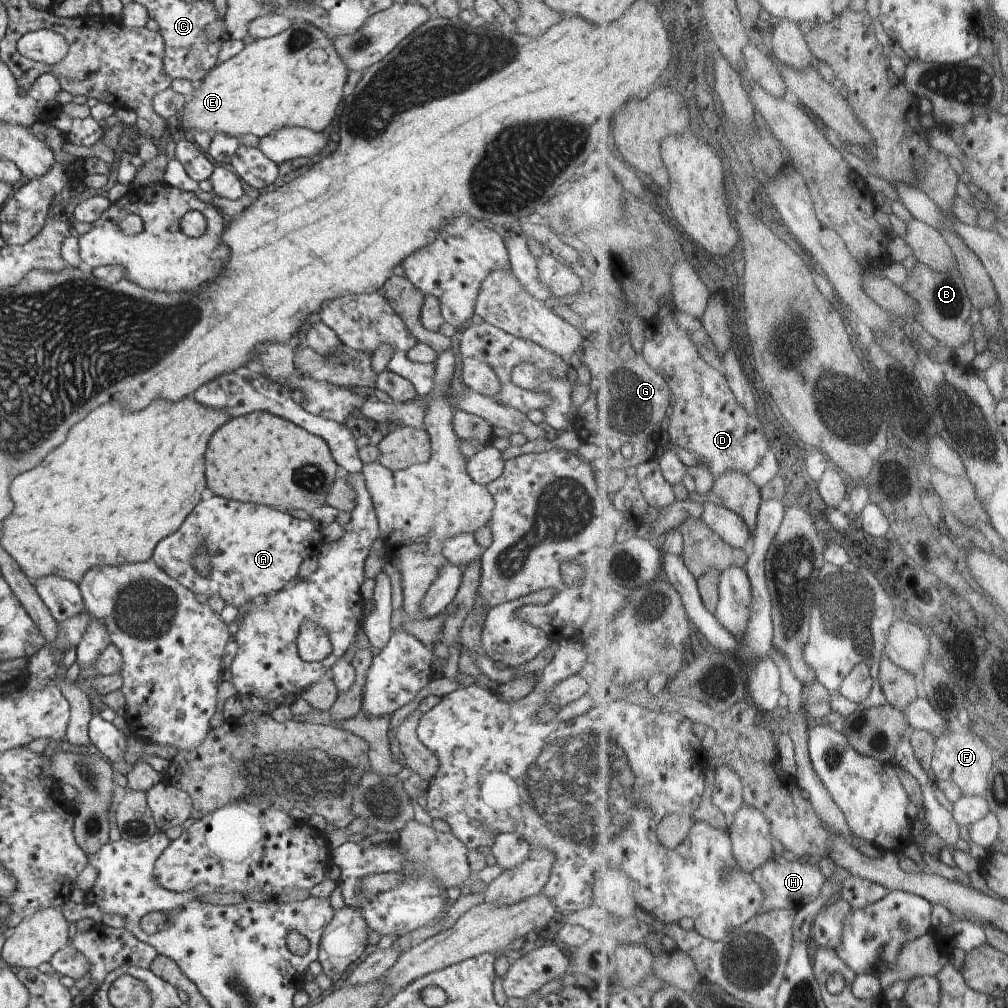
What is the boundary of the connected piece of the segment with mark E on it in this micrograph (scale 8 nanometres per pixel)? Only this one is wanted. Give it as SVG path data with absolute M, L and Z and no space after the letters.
M296 20L288 29L269 38L258 38L245 46L239 54L219 66L214 66L195 84L179 116L172 121L172 128L184 130L189 137L190 130L228 134L241 140L244 134L262 138L283 126L302 126L316 132L332 126L336 110L342 102L344 85L349 76L348 66L338 56L332 39L324 32L304 20Z

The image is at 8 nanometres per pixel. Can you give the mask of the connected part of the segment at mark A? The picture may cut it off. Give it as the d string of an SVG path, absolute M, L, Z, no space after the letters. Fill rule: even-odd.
M214 495L208 500L201 500L197 503L182 526L155 546L151 559L170 578L182 583L193 593L204 594L208 598L217 596L222 598L226 604L240 608L242 604L250 602L252 598L256 598L260 594L272 596L280 592L294 576L297 576L303 560L314 554L318 555L323 544L320 527L310 521L298 520L264 504L243 503ZM199 546L204 546L209 553L211 567L209 568L210 573L206 576L201 575L193 565L195 562L193 557L197 554Z

